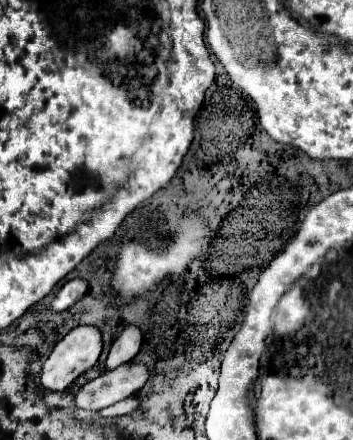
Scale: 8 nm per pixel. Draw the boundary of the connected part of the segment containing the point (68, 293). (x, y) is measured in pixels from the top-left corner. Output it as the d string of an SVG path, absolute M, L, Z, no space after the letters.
M84 278L68 280L68 282L60 288L60 292L56 294L56 298L52 300L50 308L52 308L54 312L64 312L64 310L68 310L70 306L74 306L86 292L88 292L88 280L84 280Z

